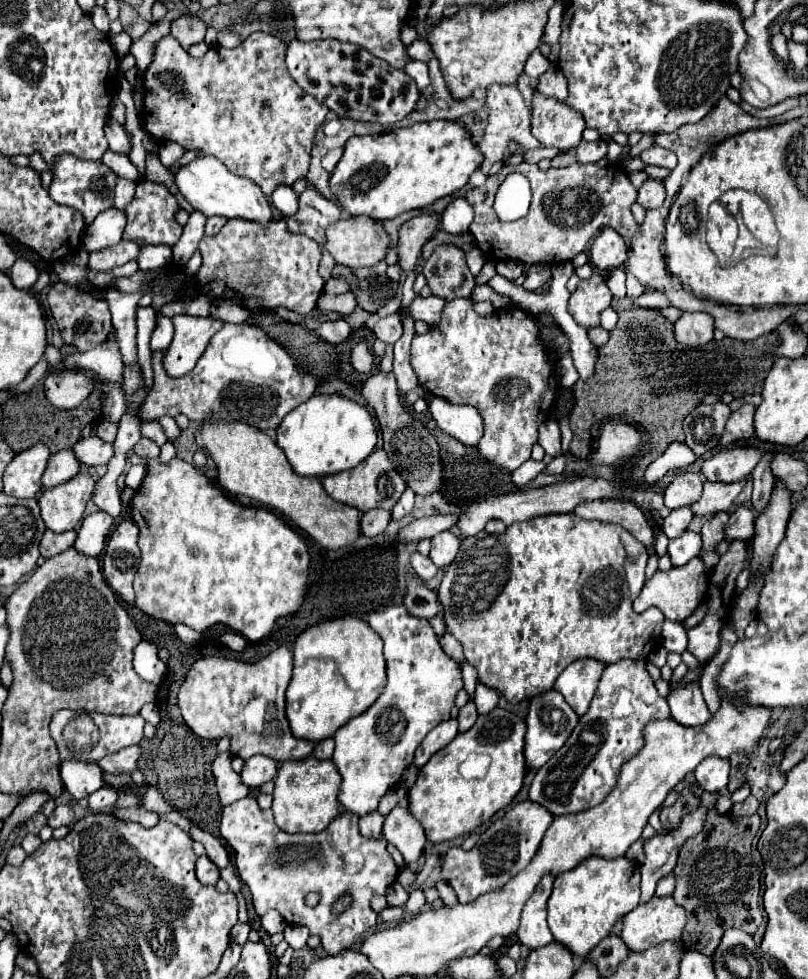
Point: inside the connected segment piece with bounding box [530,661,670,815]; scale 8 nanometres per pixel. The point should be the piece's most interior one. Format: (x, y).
(579, 776)

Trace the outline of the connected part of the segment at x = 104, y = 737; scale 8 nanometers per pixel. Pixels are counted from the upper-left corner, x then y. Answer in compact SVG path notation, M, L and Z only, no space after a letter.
M88 713L100 729L98 745L86 755L90 761L100 761L102 757L116 753L124 747L140 743L144 719L140 715L100 715Z

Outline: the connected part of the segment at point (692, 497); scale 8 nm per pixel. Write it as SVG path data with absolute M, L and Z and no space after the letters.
M680 473L664 491L664 505L668 509L690 507L702 495L702 481L698 473Z

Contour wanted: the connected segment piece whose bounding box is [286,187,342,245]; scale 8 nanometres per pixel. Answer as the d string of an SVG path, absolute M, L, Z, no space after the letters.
M306 187L300 195L300 209L296 215L286 219L290 233L302 233L316 243L326 243L326 225L342 219L342 209L324 199L314 187Z

